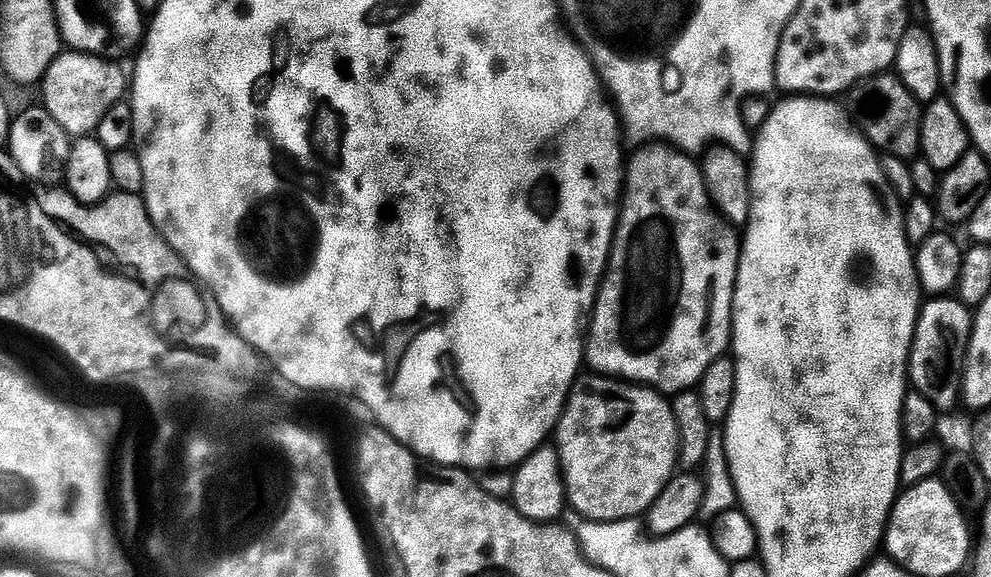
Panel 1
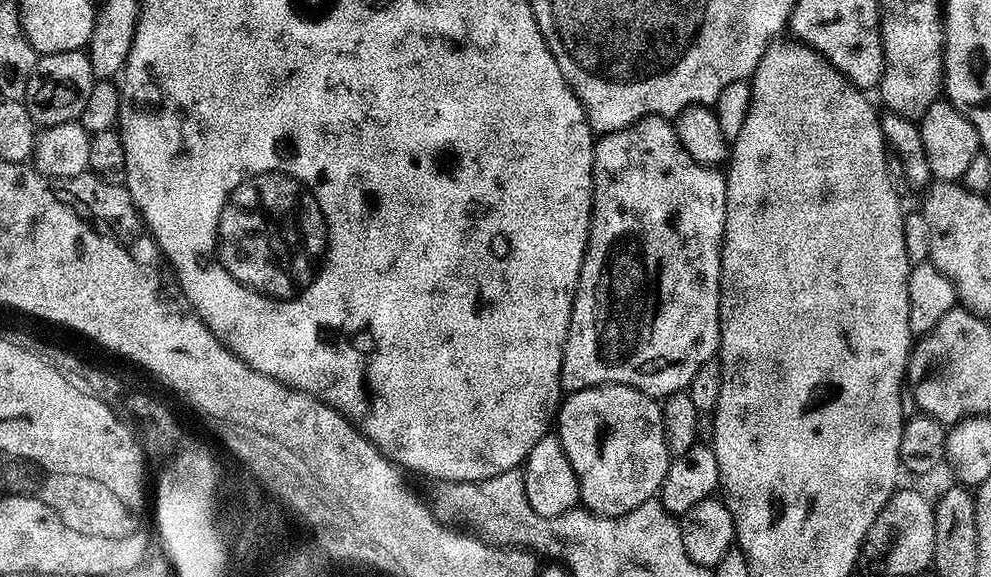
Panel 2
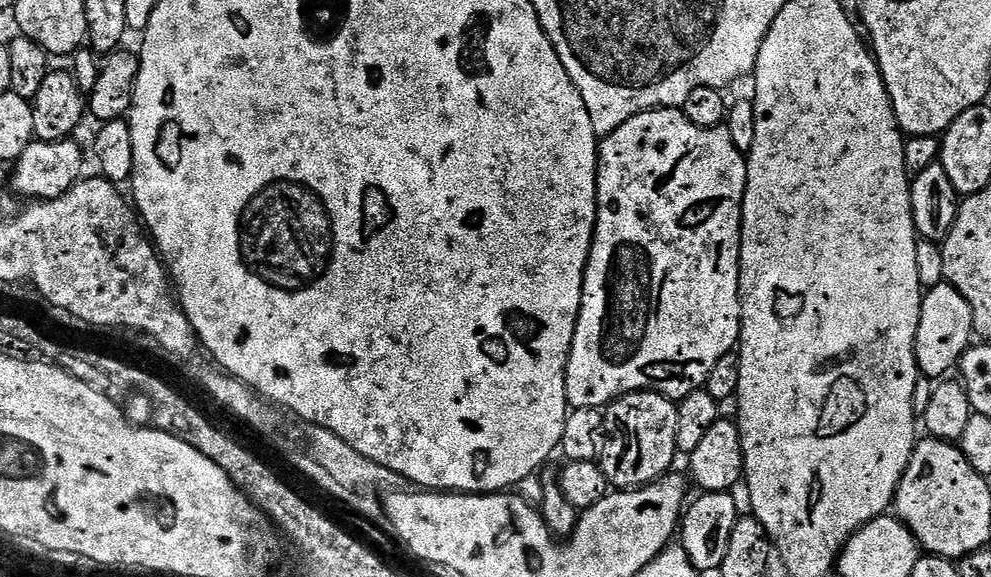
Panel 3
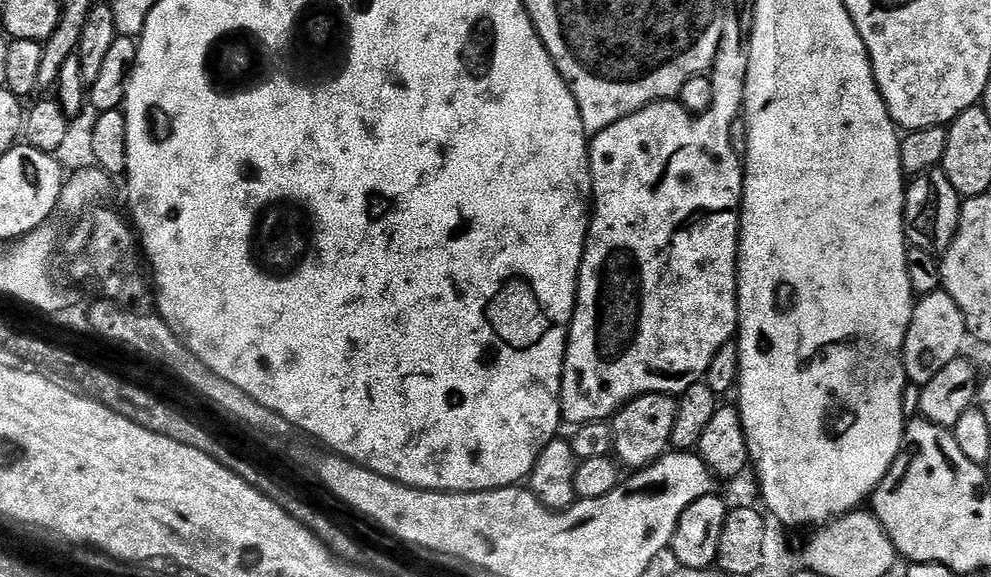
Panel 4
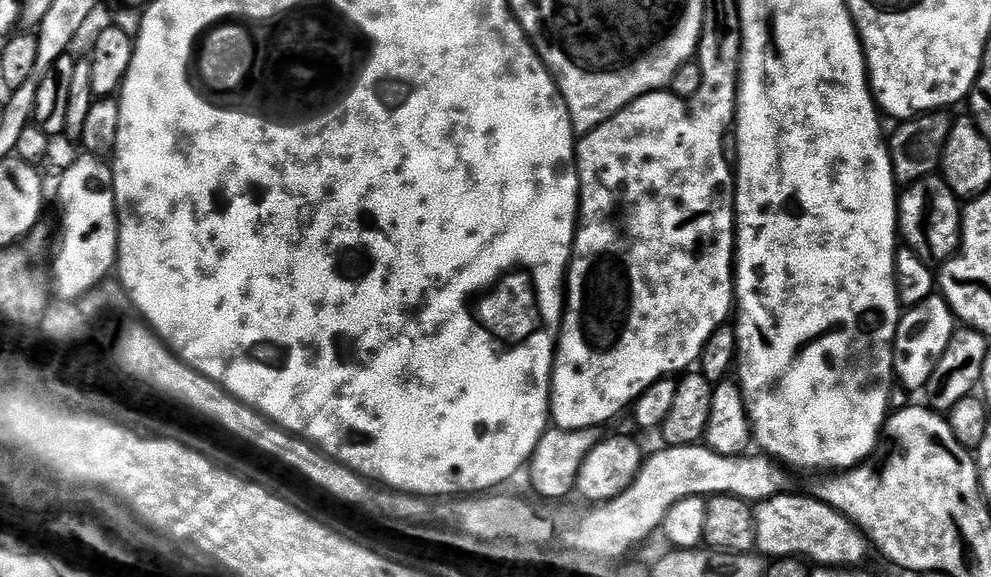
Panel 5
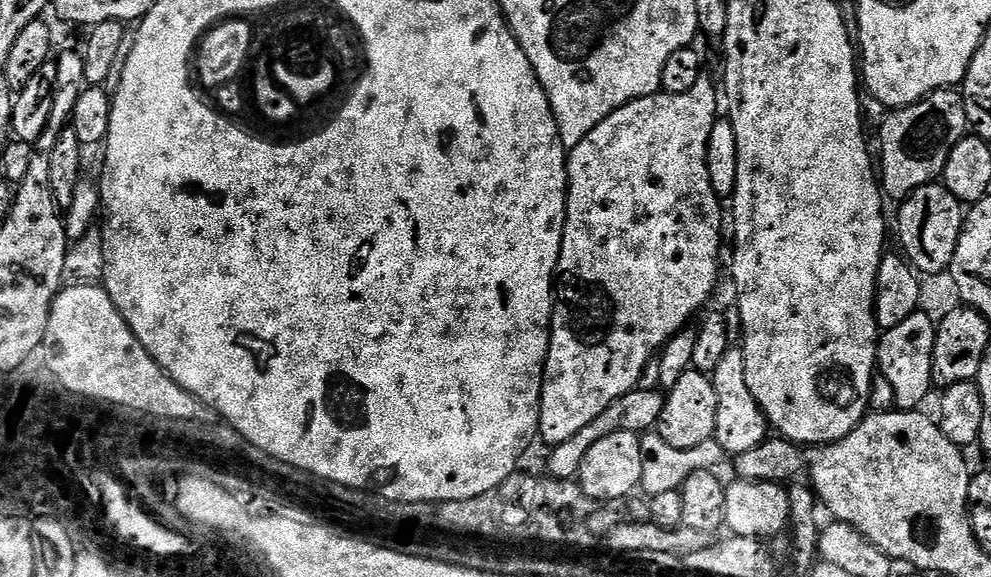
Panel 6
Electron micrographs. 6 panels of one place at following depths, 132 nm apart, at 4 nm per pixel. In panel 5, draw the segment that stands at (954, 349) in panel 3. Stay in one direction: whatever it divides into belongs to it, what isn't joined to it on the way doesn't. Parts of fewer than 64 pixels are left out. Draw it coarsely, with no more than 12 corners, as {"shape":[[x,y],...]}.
{"shape":[[933,294],[900,317],[894,376],[923,393],[958,329]]}

